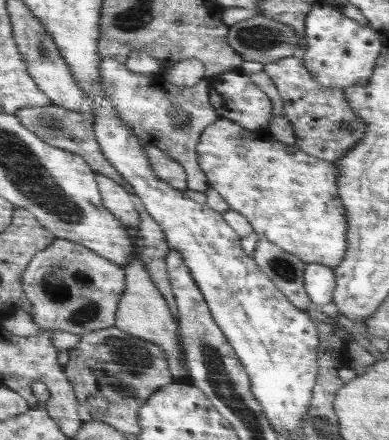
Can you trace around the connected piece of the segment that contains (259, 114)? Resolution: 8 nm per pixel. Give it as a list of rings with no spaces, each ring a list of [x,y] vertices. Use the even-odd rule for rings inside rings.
[[[224,71],[209,82],[209,104],[219,118],[234,121],[251,132],[258,133],[268,130],[273,117],[273,105],[266,93],[263,93],[263,90],[251,81],[248,74],[241,71]]]

